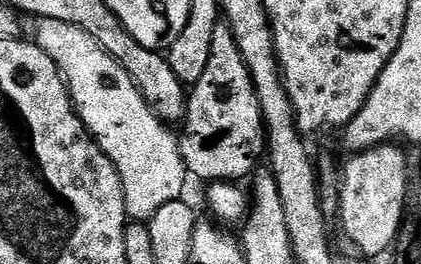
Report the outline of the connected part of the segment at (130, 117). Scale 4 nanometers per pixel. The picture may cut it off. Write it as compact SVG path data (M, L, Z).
M44 18L38 23L39 31L33 35L34 41L57 64L57 68L63 73L63 79L67 81L67 88L71 91L71 102L75 105L75 113L85 124L85 128L95 139L95 143L113 160L113 168L121 176L121 184L125 192L125 204L127 205L128 219L136 222L147 222L161 208L161 204L178 202L184 197L183 185L189 182L187 168L183 164L183 157L179 151L179 140L170 125L164 124L160 118L145 104L137 84L129 76L125 68L89 32L77 28L68 22Z

